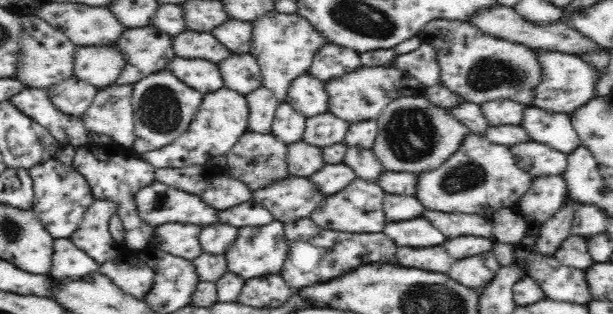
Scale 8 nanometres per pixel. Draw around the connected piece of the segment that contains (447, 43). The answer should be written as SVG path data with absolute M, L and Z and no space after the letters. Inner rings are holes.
M434 19L417 35L422 44L436 48L441 84L464 101L481 104L494 99L512 99L530 106L534 87L540 83L540 64L532 48L486 35L466 21Z

